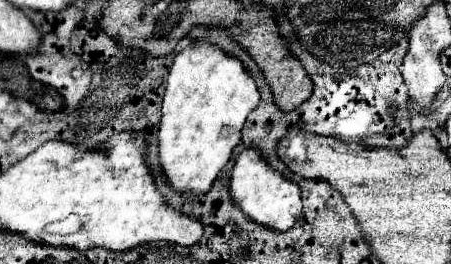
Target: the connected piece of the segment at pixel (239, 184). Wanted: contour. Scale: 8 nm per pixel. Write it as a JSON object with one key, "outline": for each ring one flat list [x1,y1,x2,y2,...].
{"outline":[[251,147,245,149,231,173,231,181,229,181,229,191,231,191,231,199,235,201,235,205,257,225,263,225,265,229,271,231,289,231,297,219,301,217,301,189,293,183,283,179,271,165,267,165,259,153]]}

